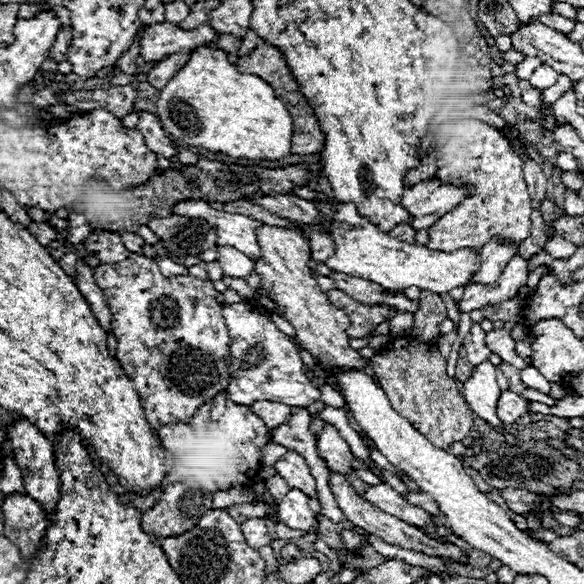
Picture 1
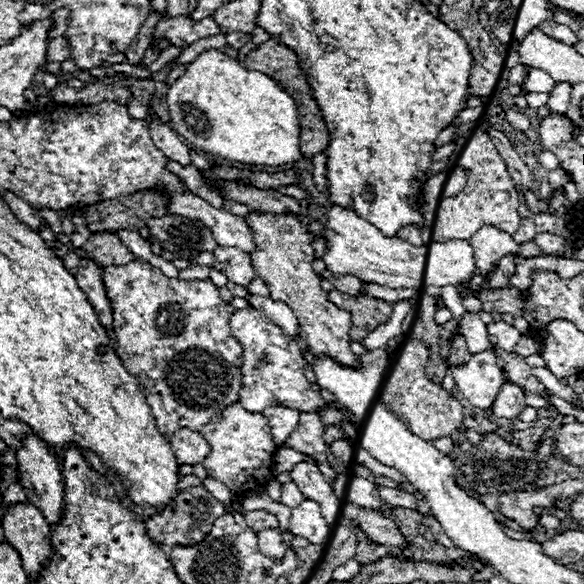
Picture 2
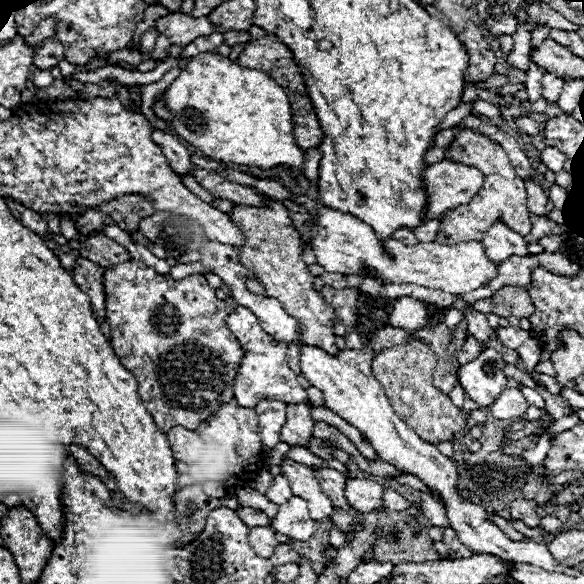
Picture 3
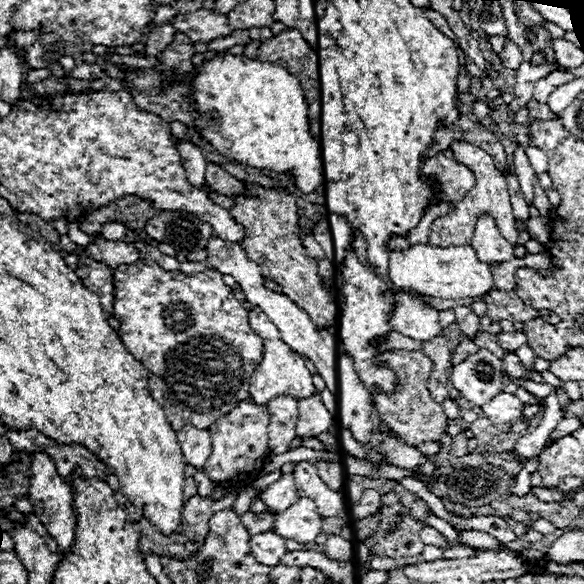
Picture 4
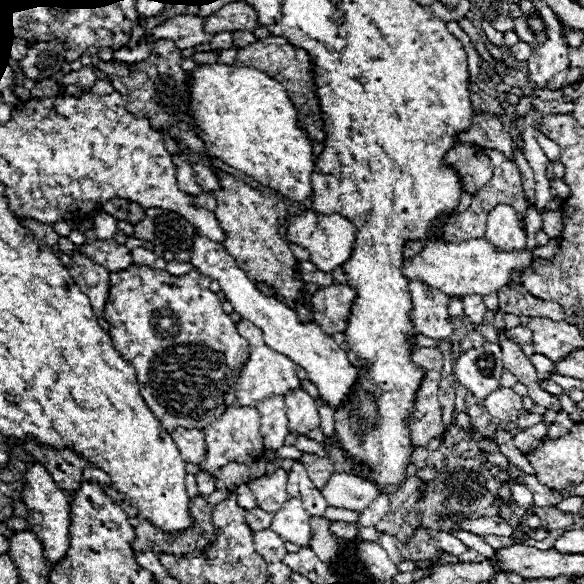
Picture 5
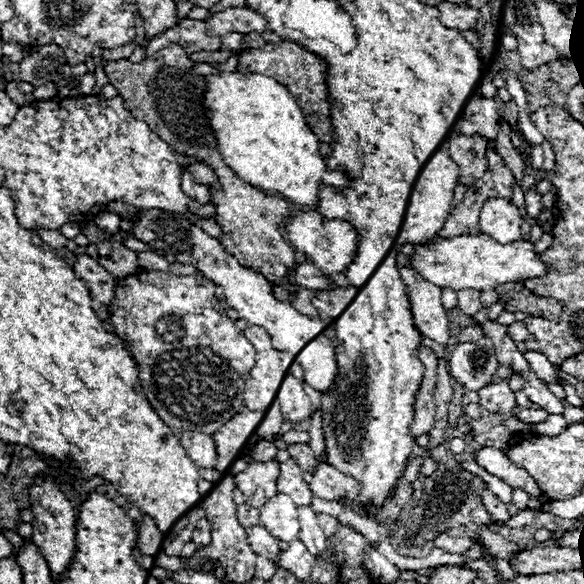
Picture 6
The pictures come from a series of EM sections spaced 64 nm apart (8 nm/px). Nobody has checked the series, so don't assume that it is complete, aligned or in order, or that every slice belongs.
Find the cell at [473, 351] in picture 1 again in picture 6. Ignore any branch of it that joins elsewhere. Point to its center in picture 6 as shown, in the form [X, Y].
[470, 302]

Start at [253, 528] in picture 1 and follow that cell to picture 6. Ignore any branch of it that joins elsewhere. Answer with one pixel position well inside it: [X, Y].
[264, 545]

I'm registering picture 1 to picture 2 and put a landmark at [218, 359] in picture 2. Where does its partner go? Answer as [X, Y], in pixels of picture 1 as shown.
[211, 353]

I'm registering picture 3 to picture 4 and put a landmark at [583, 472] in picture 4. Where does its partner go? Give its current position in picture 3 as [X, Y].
[583, 469]

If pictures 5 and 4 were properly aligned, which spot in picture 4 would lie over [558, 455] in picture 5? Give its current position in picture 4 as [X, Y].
[558, 458]

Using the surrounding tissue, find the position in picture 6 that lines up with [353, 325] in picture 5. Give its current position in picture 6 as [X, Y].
[346, 321]

